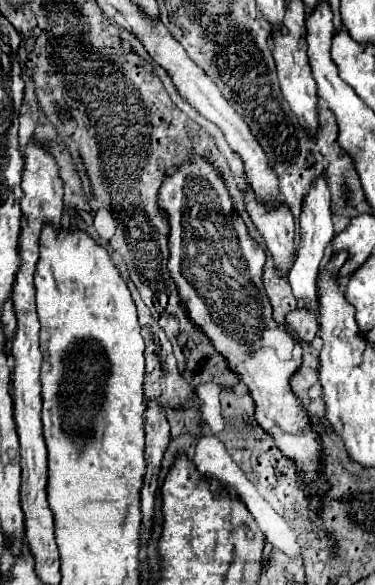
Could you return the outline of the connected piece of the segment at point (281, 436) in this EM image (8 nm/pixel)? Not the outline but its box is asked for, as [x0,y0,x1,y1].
[158,158,326,492]

